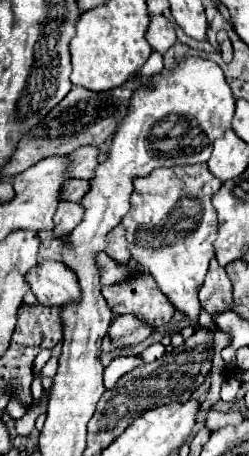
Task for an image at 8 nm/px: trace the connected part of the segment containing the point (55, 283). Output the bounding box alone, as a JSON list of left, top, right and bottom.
[26,261,80,307]

